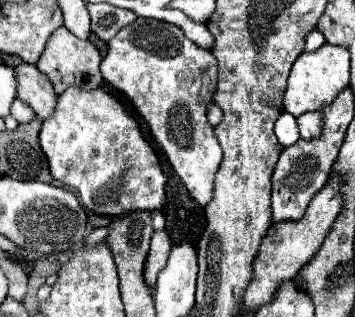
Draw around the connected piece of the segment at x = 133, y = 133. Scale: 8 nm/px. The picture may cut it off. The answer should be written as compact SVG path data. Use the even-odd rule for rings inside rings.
M69 86L57 96L55 112L43 120L39 144L47 156L51 176L77 192L81 204L105 216L131 210L157 210L165 204L165 182L157 154L141 136L139 124L109 92Z

